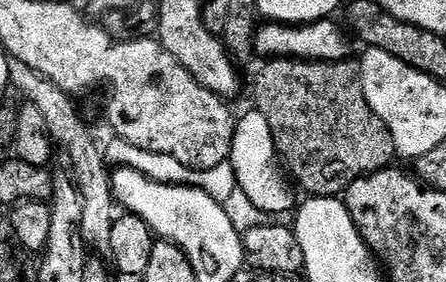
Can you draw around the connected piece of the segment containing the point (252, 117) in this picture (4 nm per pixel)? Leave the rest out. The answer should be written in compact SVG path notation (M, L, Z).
M250 108L243 118L237 119L228 161L234 168L238 190L250 197L250 202L256 209L263 210L266 216L286 214L290 209L291 213L295 209L295 187L278 157L278 149L272 140L272 128L268 128L268 120L264 120L264 116L256 108Z

